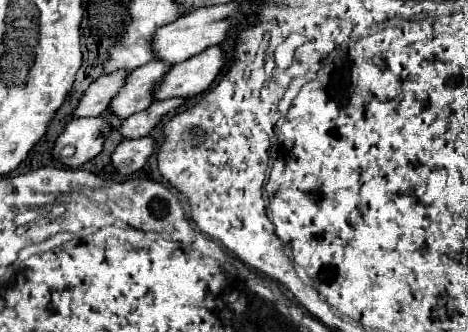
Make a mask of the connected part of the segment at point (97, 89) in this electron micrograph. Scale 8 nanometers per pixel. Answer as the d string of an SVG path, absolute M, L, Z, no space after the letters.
M115 73L115 77L99 77L95 79L87 91L83 91L79 103L73 109L73 119L79 117L99 117L107 109L111 97L115 97L115 91L119 85L123 85L123 77L127 73Z

